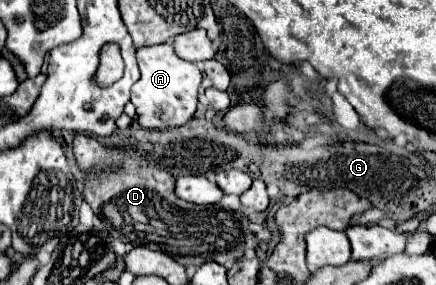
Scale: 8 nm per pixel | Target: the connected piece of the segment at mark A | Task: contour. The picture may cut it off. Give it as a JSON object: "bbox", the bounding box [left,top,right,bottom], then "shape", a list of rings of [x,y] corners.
{"bbox":[132,43,202,129],"shape":[[[172,43],[142,47],[136,51],[136,59],[140,65],[140,79],[132,87],[132,105],[138,113],[138,125],[142,129],[166,129],[188,123],[198,105],[198,87],[202,81],[200,69],[194,63],[180,59],[174,53]]]}

